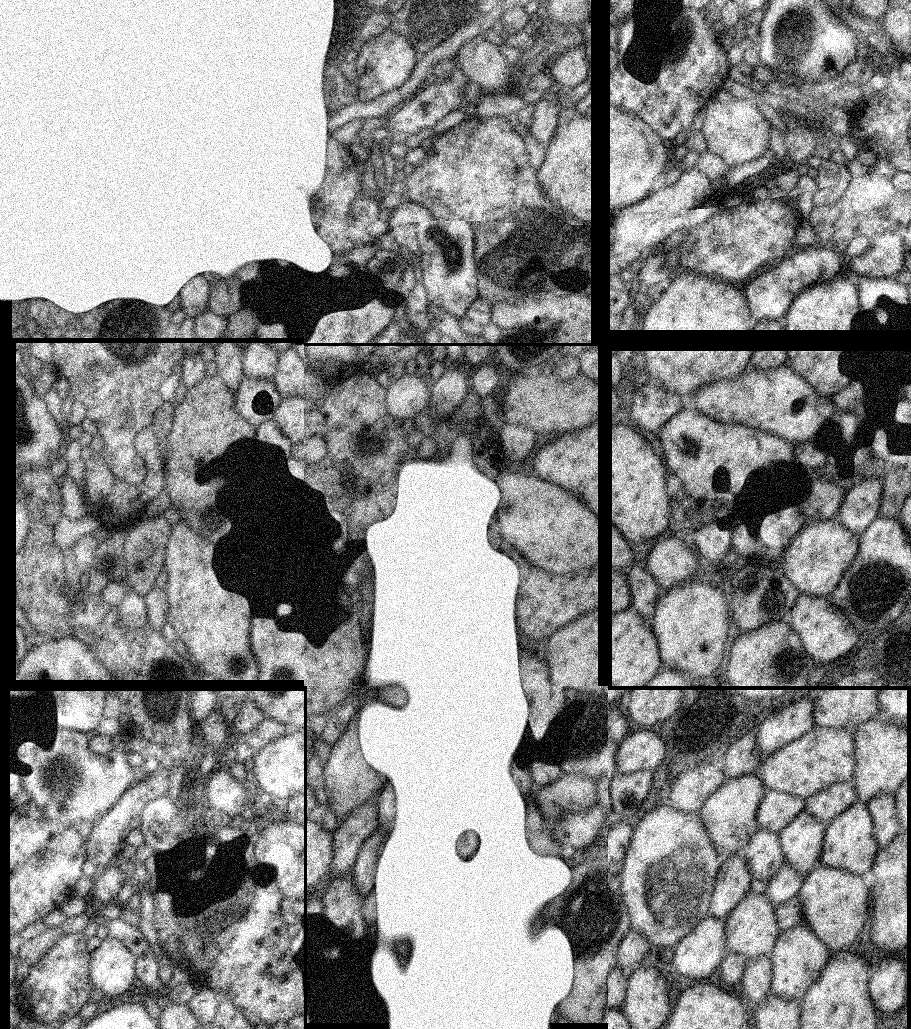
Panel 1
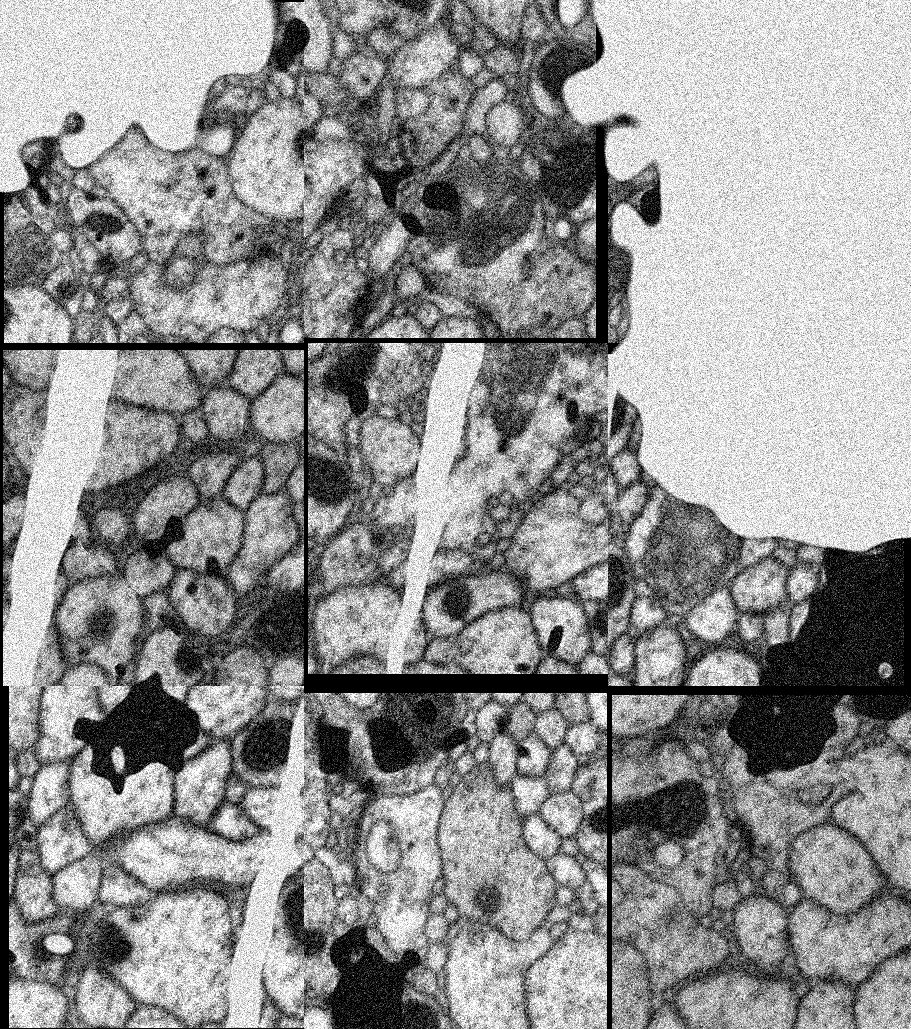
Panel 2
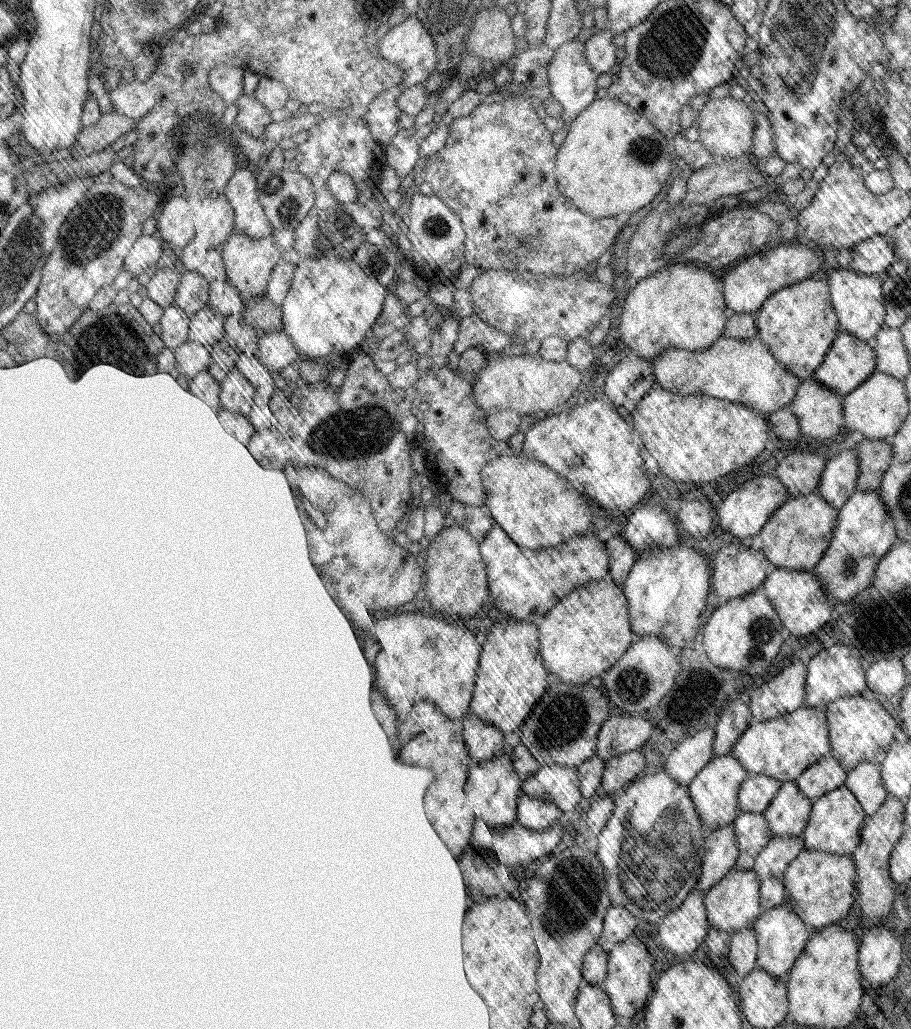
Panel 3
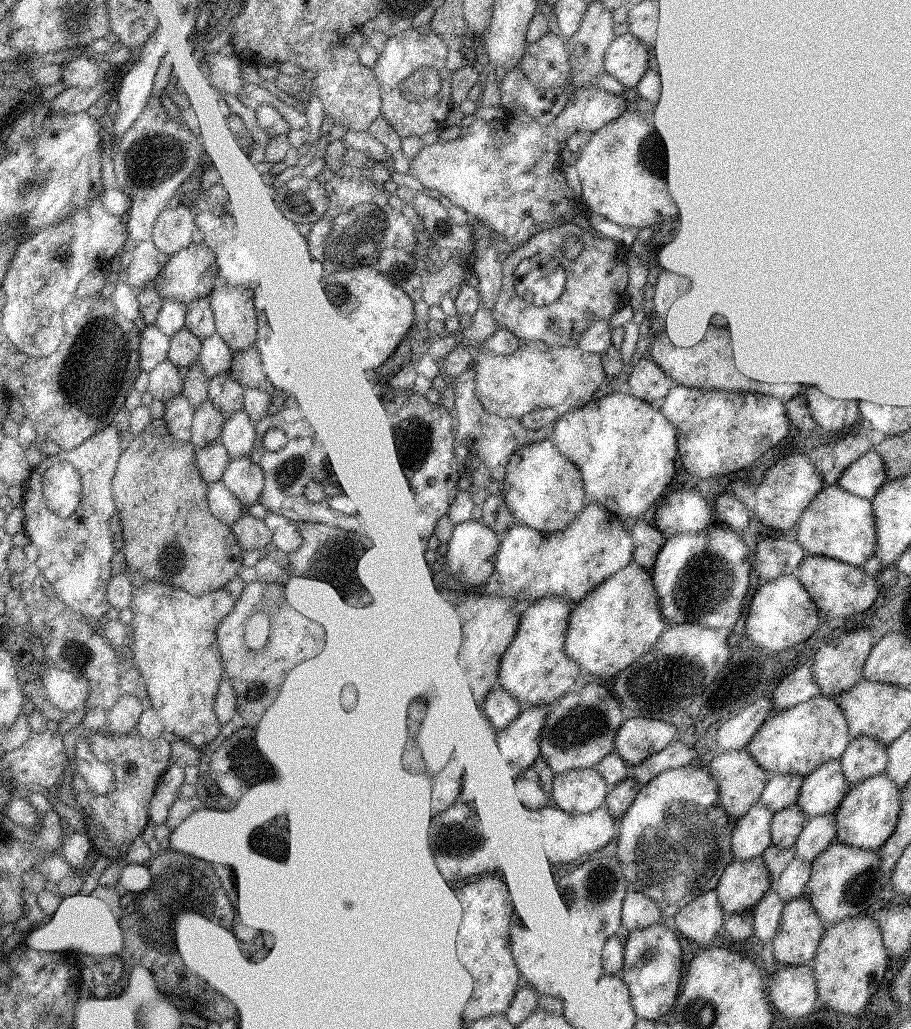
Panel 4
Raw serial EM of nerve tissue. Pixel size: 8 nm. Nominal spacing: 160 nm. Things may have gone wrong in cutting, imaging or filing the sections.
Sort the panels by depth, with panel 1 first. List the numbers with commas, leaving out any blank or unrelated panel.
1, 3, 2, 4

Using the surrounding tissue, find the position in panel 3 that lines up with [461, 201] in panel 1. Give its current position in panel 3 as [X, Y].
[488, 187]

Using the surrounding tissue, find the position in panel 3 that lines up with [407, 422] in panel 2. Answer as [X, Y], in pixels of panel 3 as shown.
[729, 96]

